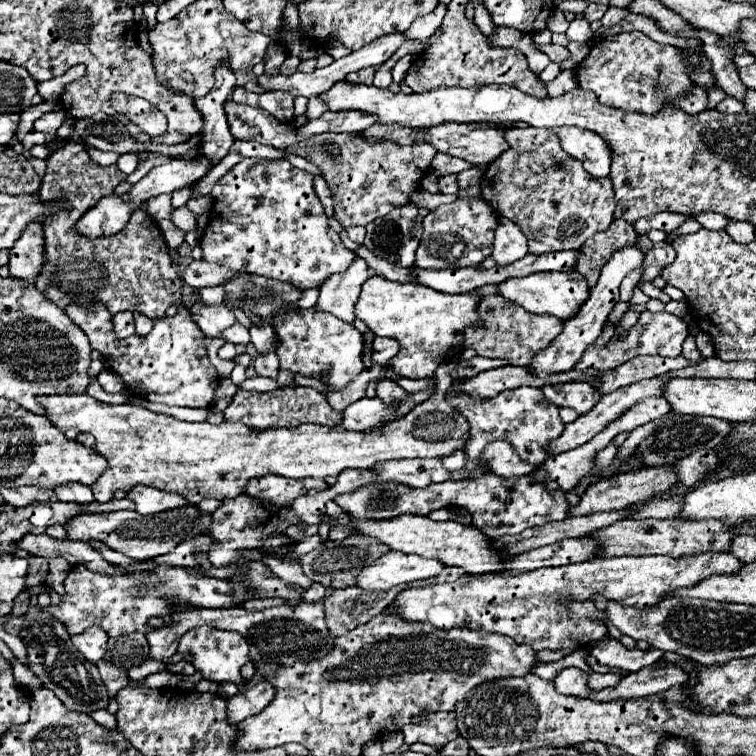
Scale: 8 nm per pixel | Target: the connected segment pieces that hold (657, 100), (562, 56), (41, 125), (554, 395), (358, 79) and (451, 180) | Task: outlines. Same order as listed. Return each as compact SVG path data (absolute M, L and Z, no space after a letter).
M639 31L591 39L591 51L575 67L575 75L577 75L577 83L581 85L581 89L593 91L603 105L617 107L623 111L637 111L637 113L657 113L665 103L671 101L671 97L683 95L693 85L689 77L689 67L683 55L679 51L673 51L671 45L659 45Z
M537 45L537 49L541 53L545 53L555 63L561 63L561 61L565 61L569 57L569 51L565 47L559 47L559 45Z
M45 113L41 119L35 121L35 131L55 133L63 121L65 121L65 115L61 115L61 113Z
M581 381L545 385L545 387L541 387L541 391L543 391L545 399L551 405L555 405L555 407L571 407L579 415L583 415L585 411L591 411L595 407L597 399L601 399L597 389L593 389L589 383L581 383Z
M367 67L367 69L361 69L361 71L355 71L353 75L347 75L345 81L347 83L361 83L361 85L373 85L373 75L375 75L375 69L373 67Z
M445 175L439 179L439 193L457 193L457 177L455 175Z

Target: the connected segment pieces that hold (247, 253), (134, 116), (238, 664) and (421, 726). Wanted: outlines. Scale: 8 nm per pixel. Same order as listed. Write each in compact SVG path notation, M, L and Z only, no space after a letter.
M243 159L231 171L227 171L213 187L213 209L207 231L201 239L203 259L193 261L183 271L183 281L195 289L223 285L225 281L243 273L261 275L267 279L287 281L293 287L319 289L329 275L343 273L353 263L353 251L343 245L339 235L329 227L329 219L323 213L323 205L313 189L313 177L307 171L293 167L287 159Z
M115 93L111 95L109 103L115 113L124 115L129 121L139 125L147 135L163 135L167 129L165 115L141 97L133 97L127 93Z
M197 627L197 629L187 631L181 637L177 653L191 653L195 669L199 669L201 675L209 681L235 683L239 689L246 683L246 680L241 677L239 669L245 665L247 645L245 645L245 639L239 633L213 631L213 627Z
M423 711L423 719L419 723L405 725L401 733L405 735L407 745L419 741L419 743L441 747L459 737L455 713L445 713L445 711L435 711L435 713Z

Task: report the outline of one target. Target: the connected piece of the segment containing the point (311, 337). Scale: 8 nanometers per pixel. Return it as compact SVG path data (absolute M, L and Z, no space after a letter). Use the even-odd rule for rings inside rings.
M291 307L283 313L273 315L271 325L279 341L275 353L281 361L281 369L315 377L323 381L327 387L337 387L337 389L345 387L365 369L361 361L363 335L351 323L343 323L331 313ZM319 375L327 375L327 377L319 377Z

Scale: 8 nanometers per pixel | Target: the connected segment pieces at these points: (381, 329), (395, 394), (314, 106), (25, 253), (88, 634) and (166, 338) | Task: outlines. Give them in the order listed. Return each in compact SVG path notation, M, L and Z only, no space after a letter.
M375 275L365 281L355 307L355 315L365 321L365 325L375 335L391 337L401 345L397 359L391 359L395 373L409 379L435 379L437 367L445 361L453 361L465 349L465 329L483 323L477 313L479 303L481 295L475 293L447 295L421 287L417 283L393 283Z
M384 378L376 386L376 396L379 399L385 399L385 403L393 401L393 399L403 399L407 395L407 391L403 391L395 382Z
M313 95L311 99L309 99L309 105L307 105L307 115L311 117L311 119L317 119L317 117L321 117L321 113L327 109L327 105L325 105L325 101L321 99L321 95Z
M31 223L25 229L25 235L21 235L21 239L13 245L9 257L9 275L25 285L35 285L45 263L43 227L39 223Z
M89 627L79 635L73 635L73 645L83 653L83 657L91 663L97 663L103 659L107 649L107 635L101 631L101 627Z
M93 301L87 307L71 303L65 307L65 313L89 337L91 349L97 349L107 359L107 367L113 369L135 395L153 403L197 409L205 409L213 403L219 377L207 357L205 333L197 327L185 307L181 307L175 317L161 317L153 321L153 331L147 337L131 335L125 339L115 337L111 313L101 301Z

